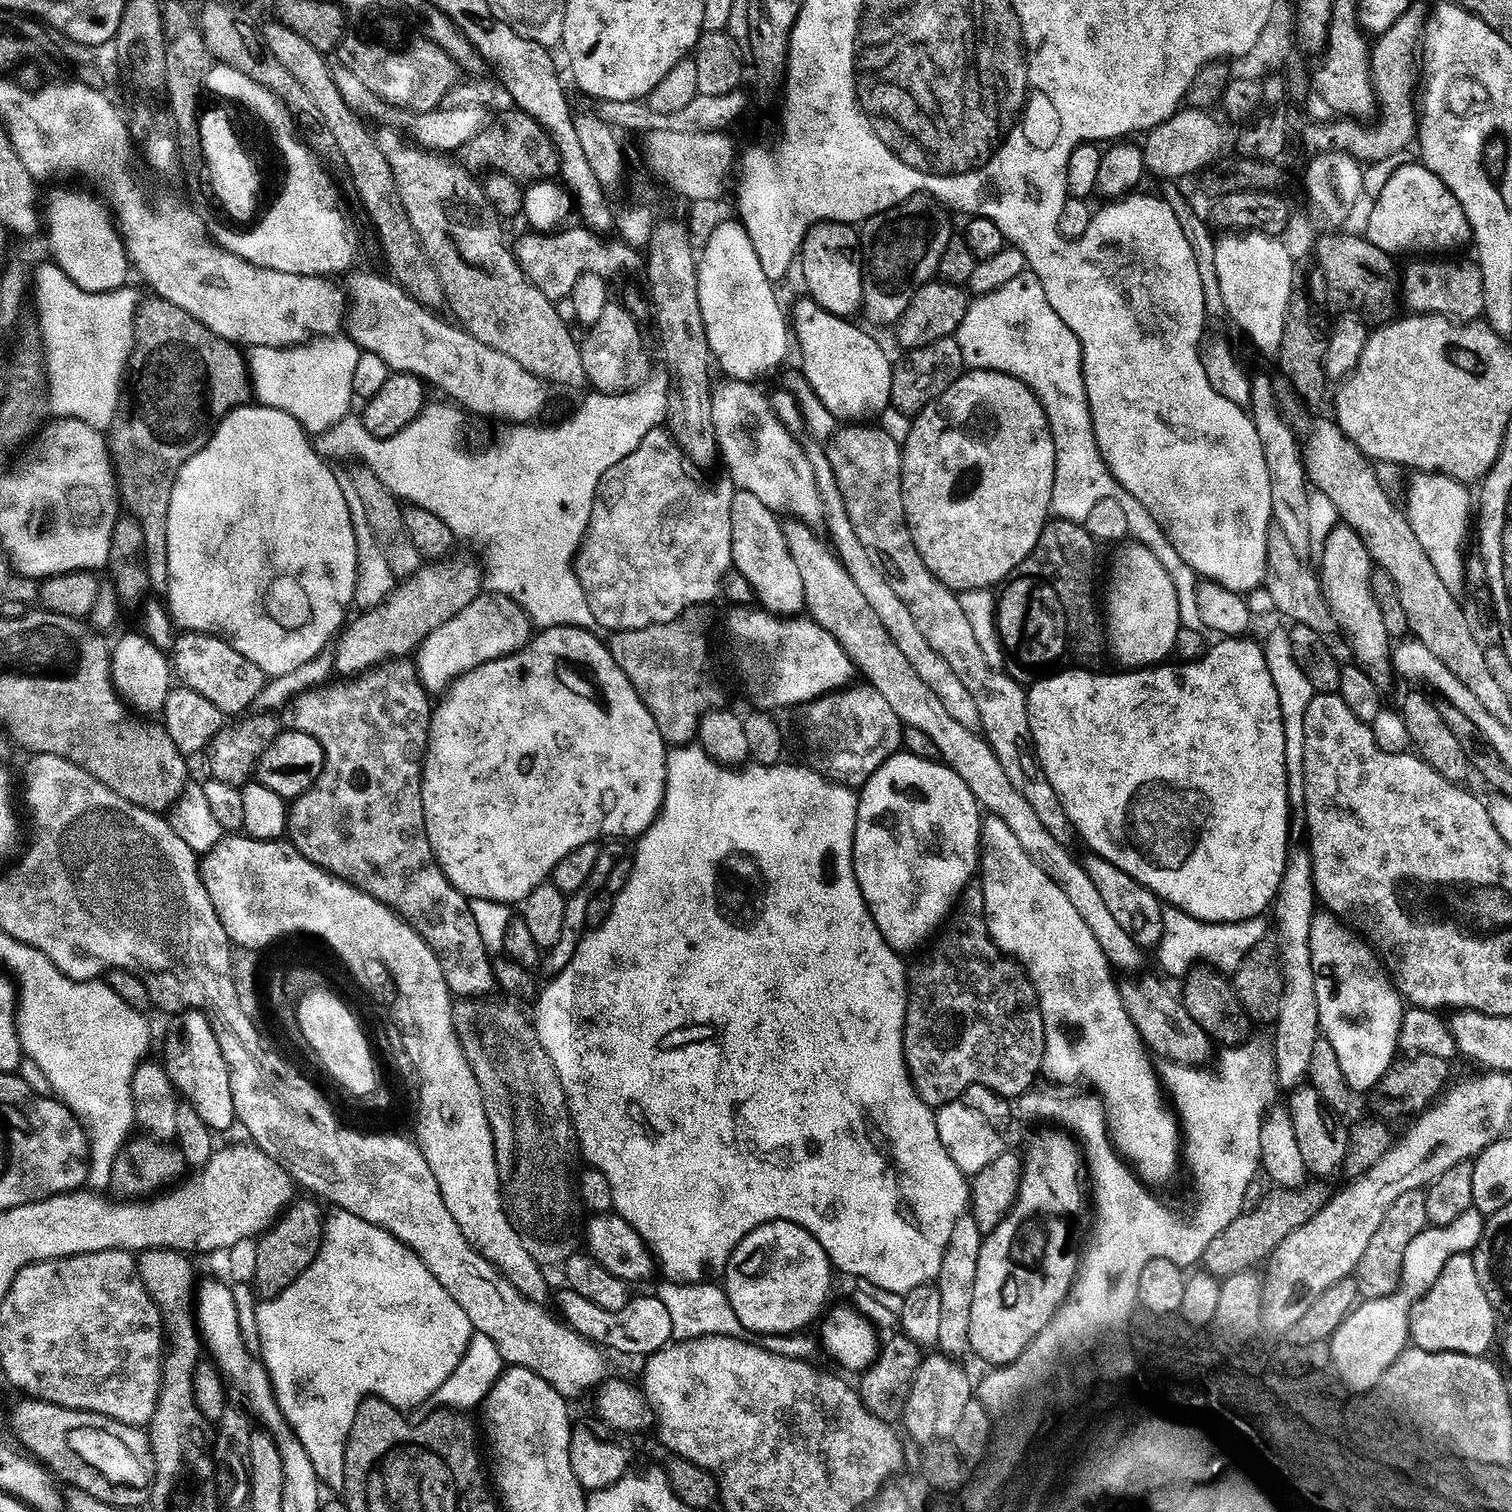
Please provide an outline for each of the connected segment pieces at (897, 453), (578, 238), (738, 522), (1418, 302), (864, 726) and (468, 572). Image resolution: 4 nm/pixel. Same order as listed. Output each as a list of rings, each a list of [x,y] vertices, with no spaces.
[[[844,426],[835,431],[826,444],[828,462],[837,482],[837,490],[841,494],[846,514],[854,526],[854,534],[858,534],[858,542],[866,546],[869,554],[888,552],[888,550],[904,550],[904,531],[908,529],[908,519],[904,516],[904,454],[901,445],[888,432],[876,426]]]
[[[578,226],[573,232],[563,232],[561,231],[555,238],[545,238],[540,234],[528,234],[528,237],[521,242],[520,249],[515,249],[514,252],[515,259],[528,281],[546,299],[553,302],[561,302],[560,300],[564,299],[567,301],[575,289],[575,284],[587,272],[600,275],[606,281],[606,270],[614,270],[612,242],[600,250],[601,237],[584,226]]]
[[[737,491],[732,497],[732,562],[735,571],[744,575],[744,580],[756,591],[756,596],[761,600],[763,607],[773,616],[781,618],[796,618],[805,611],[804,587],[802,574],[798,574],[798,566],[788,549],[784,538],[781,521],[772,509],[767,508],[754,494]]]
[[[1428,258],[1425,259],[1428,260],[1425,262],[1425,264],[1412,264],[1409,266],[1408,269],[1404,272],[1404,281],[1399,281],[1398,288],[1400,291],[1400,288],[1402,291],[1404,291],[1404,304],[1409,309],[1407,310],[1409,313],[1412,314],[1419,314],[1421,316],[1446,316],[1450,320],[1454,320],[1457,322],[1472,322],[1476,319],[1479,319],[1480,317],[1483,317],[1485,315],[1484,313],[1484,304],[1483,304],[1483,282],[1482,282],[1482,274],[1479,269],[1477,268],[1469,268],[1464,264],[1451,264],[1451,259],[1448,258]]]
[[[863,687],[821,696],[799,709],[800,717],[796,724],[800,727],[800,740],[808,751],[807,763],[825,778],[867,773],[873,767],[872,755],[883,746],[892,724],[897,723],[896,715],[890,710],[890,702],[886,702],[878,690]]]
[[[468,560],[452,563],[432,562],[421,567],[420,572],[394,591],[387,602],[360,614],[362,616],[343,629],[335,645],[336,668],[341,677],[356,678],[379,669],[393,658],[411,657],[427,636],[446,626],[478,600],[480,588],[482,592],[481,565]]]

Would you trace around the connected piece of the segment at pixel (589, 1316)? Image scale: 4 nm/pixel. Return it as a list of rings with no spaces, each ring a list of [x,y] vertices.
[[[564,1290],[560,1296],[560,1312],[563,1323],[584,1339],[591,1340],[593,1344],[609,1353],[610,1351],[621,1352],[624,1356],[649,1358],[663,1351],[674,1340],[670,1314],[663,1301],[657,1297],[656,1300],[652,1296],[640,1296],[637,1300],[635,1297],[629,1299],[628,1303],[617,1312],[607,1312],[588,1300],[583,1300],[578,1293]]]

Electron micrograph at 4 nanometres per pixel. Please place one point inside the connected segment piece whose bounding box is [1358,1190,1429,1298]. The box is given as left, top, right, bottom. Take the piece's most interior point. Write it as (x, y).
(1384, 1263)

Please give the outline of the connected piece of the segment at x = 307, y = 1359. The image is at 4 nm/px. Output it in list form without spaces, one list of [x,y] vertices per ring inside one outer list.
[[[337,1211],[335,1215],[336,1217],[330,1220],[330,1226],[324,1229],[321,1248],[312,1265],[280,1295],[265,1299],[264,1305],[256,1312],[256,1332],[260,1335],[260,1354],[258,1352],[258,1356],[262,1361],[262,1367],[268,1372],[277,1406],[298,1442],[305,1447],[306,1454],[310,1456],[310,1462],[314,1464],[320,1474],[326,1474],[339,1460],[345,1459],[346,1437],[365,1401],[375,1398],[393,1410],[420,1408],[427,1400],[431,1401],[435,1397],[436,1392],[452,1377],[454,1370],[460,1365],[460,1359],[456,1354],[452,1354],[452,1348],[438,1348],[438,1342],[448,1342],[444,1328],[450,1324],[454,1326],[454,1322],[450,1322],[450,1320],[454,1320],[454,1316],[448,1318],[448,1322],[444,1322],[444,1318],[440,1320],[438,1310],[457,1308],[458,1302],[440,1302],[440,1300],[446,1300],[446,1298],[440,1298],[444,1287],[438,1282],[438,1278],[434,1278],[434,1274],[430,1274],[430,1270],[424,1265],[422,1258],[418,1258],[418,1254],[411,1252],[401,1240],[394,1238],[389,1232],[378,1226],[367,1224],[365,1220],[359,1220],[358,1217],[352,1216],[348,1212]]]

